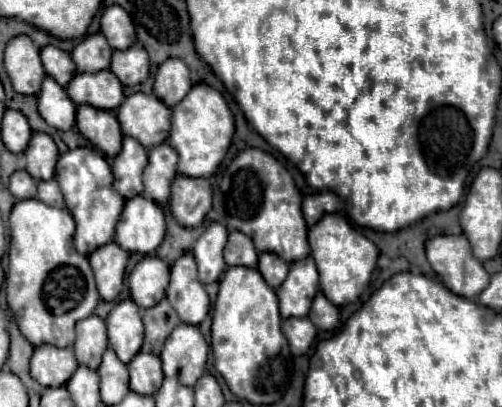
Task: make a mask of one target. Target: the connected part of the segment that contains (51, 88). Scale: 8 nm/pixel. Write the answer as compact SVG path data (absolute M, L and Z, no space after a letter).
M47 76L39 92L39 114L43 120L57 130L69 130L75 124L75 110L77 106L67 96L67 90Z

